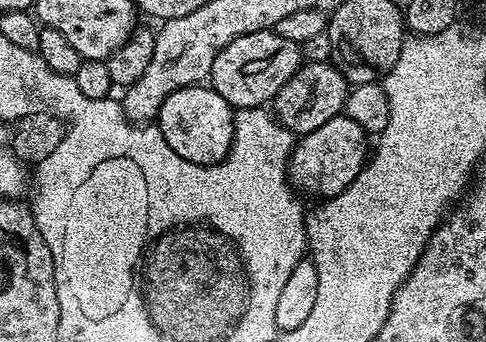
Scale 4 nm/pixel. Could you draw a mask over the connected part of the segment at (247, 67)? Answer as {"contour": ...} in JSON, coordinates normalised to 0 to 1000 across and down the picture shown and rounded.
{"contour":[[[566,88],[498,99],[498,111],[481,111],[440,170],[432,254],[481,322],[496,316],[541,316],[558,307],[560,292],[605,228],[605,216],[621,184],[619,132],[597,123],[597,111],[580,111]]]}

